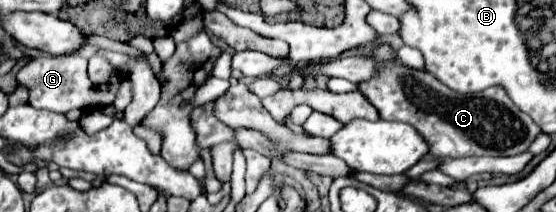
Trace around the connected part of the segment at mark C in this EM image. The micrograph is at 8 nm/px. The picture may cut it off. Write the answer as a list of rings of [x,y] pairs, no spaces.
[[[378,43],[364,55],[374,61],[376,69],[372,79],[360,81],[358,91],[378,109],[380,119],[402,121],[412,125],[424,141],[428,141],[430,155],[442,157],[468,157],[468,155],[518,155],[540,133],[540,127],[522,113],[508,93],[500,87],[490,87],[474,95],[460,95],[436,81],[432,73],[408,69],[396,61],[396,51],[388,43]]]

